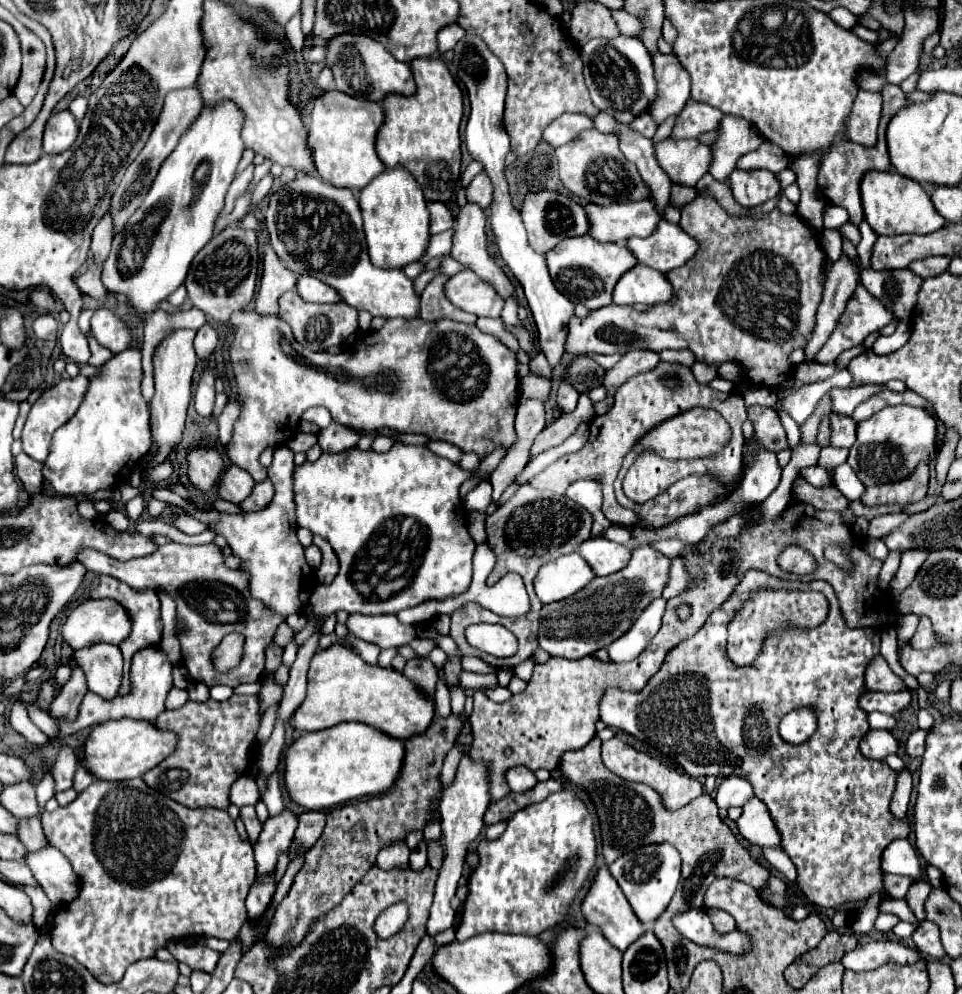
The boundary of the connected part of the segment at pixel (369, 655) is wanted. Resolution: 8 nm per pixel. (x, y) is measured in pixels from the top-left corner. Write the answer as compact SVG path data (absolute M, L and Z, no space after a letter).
M351 637L351 639L347 639L345 643L351 643L351 645L359 651L361 659L363 659L363 661L367 661L369 665L375 665L375 663L377 663L377 657L379 657L379 647L375 647L373 643L367 643L367 641L357 639L357 637Z

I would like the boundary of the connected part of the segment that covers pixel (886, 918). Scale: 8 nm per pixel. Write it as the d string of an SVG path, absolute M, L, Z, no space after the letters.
M879 913L877 921L875 921L875 927L879 931L891 931L891 927L897 925L897 923L899 923L897 915L893 915L893 913Z

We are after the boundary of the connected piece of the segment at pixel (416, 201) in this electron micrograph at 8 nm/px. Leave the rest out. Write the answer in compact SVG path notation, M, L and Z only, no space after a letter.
M405 167L385 169L361 189L359 207L363 213L369 259L375 267L401 269L407 263L421 259L429 241L429 211L419 185L411 179L411 173Z

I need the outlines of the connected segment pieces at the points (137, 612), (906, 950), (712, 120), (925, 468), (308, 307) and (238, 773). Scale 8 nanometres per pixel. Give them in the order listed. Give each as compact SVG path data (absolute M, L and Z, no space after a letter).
M101 577L99 585L91 591L93 599L101 599L101 597L115 597L117 603L121 603L127 613L131 613L131 631L135 631L133 635L129 635L123 643L119 643L119 649L123 653L125 659L125 667L123 667L123 681L119 687L119 695L125 695L129 691L129 667L131 667L131 649L142 649L146 646L157 644L161 641L163 623L161 623L161 615L159 615L159 597L155 591L135 591L131 589L127 583L117 581L113 577Z
M871 941L859 945L855 951L849 951L841 959L841 965L853 971L875 971L877 967L887 963L909 965L923 959L925 957L915 947L905 947L899 941Z
M689 99L685 109L679 113L675 127L671 131L671 139L685 139L685 137L699 137L705 131L717 129L723 119L723 113L711 105L701 101Z
M937 439L931 459L927 463L919 463L919 467L915 467L915 471L907 479L887 483L887 485L867 487L861 501L865 505L885 505L885 503L887 505L893 505L893 503L905 505L905 503L915 503L915 501L923 499L925 491L927 491L927 485L929 485L931 461L937 457L937 451L939 451L941 445L943 445L943 439Z
M287 291L285 295L281 295L279 317L291 325L297 343L301 343L311 351L327 351L333 345L341 345L349 335L353 335L359 329L357 311L353 307L347 307L343 301L329 303L329 305L307 303L307 301L301 301L297 291Z
M233 695L227 701L205 701L205 703L193 703L187 701L183 707L173 711L163 711L155 719L155 727L161 731L173 731L177 735L177 747L175 751L163 759L157 767L147 771L143 775L143 781L151 785L155 791L171 797L177 803L183 803L185 807L199 809L199 807L215 807L215 809L227 809L229 807L229 787L233 781L249 773L249 761L255 759L255 733L259 727L259 699L255 695Z

